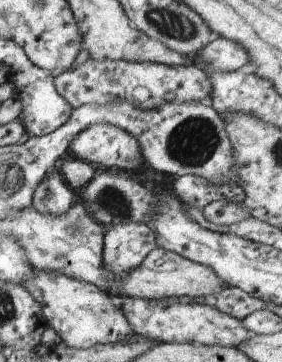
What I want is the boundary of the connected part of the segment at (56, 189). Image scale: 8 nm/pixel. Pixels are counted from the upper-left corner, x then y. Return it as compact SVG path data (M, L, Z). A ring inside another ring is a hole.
M53 169L45 175L33 193L33 206L42 213L64 215L74 201L73 190L65 182L60 170Z

